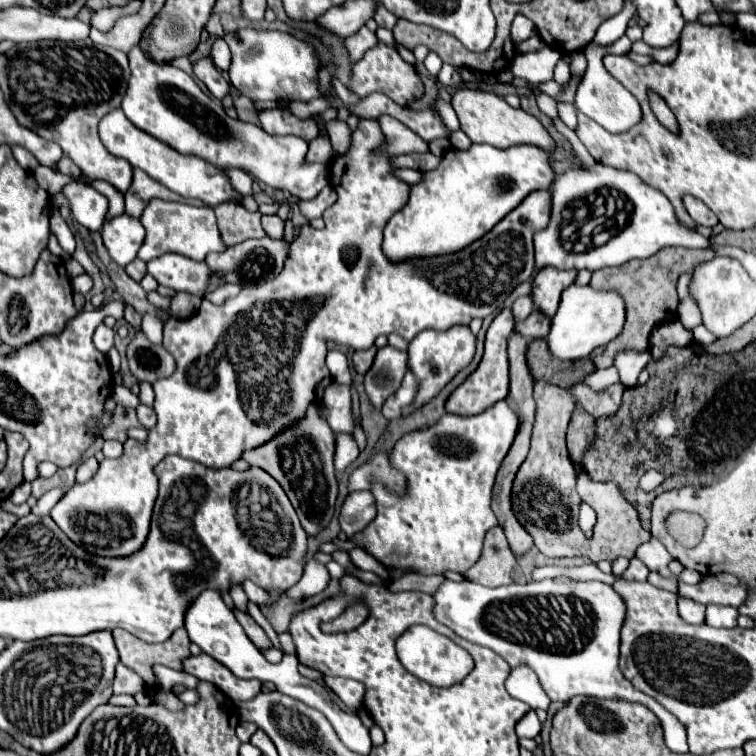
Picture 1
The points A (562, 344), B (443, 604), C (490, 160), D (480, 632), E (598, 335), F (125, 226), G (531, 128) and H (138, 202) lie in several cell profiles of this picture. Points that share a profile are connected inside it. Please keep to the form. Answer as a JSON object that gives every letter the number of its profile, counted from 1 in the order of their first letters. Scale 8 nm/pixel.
{"A":1,"B":2,"C":3,"D":2,"E":1,"F":4,"G":5,"H":6}

